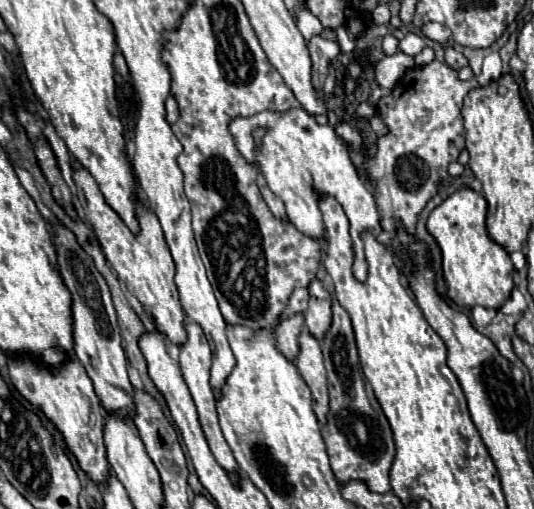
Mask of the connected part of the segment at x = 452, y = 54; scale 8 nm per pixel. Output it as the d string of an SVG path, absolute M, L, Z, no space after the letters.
M448 46L446 48L446 64L452 66L454 70L460 70L460 68L464 68L468 64L468 60L466 60L466 56L462 52L458 52L456 48Z

